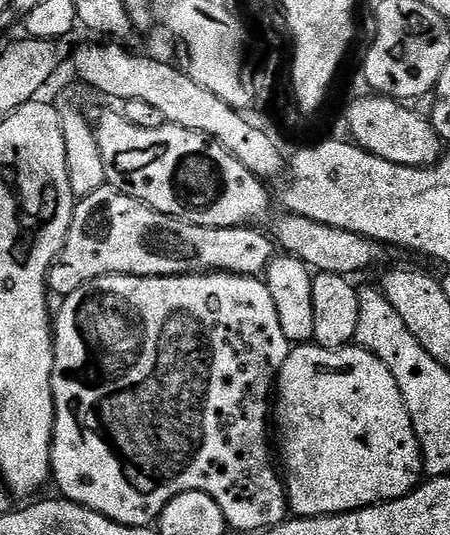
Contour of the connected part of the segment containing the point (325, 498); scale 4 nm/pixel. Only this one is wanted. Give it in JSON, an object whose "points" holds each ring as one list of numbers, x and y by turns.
{"points":[[300,343,289,352,286,363,280,369,274,390,274,425,280,428,280,449,284,452,282,473,286,478,288,508,297,518,301,517,333,517,335,513,352,513,356,509,365,509,371,505,381,505,394,499,402,499,421,484,424,473,424,455,420,451,420,440,414,431,414,423,410,419,410,411,406,411,406,403,402,399,402,391,398,391,398,383,394,383,394,375,390,375,390,367,382,363,370,351,361,349,353,343,343,349,327,349,315,343]]}

